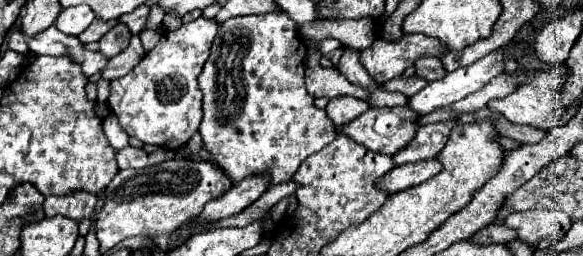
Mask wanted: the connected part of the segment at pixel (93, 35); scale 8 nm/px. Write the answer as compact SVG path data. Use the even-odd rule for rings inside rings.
M95 19L81 35L79 35L79 41L81 43L93 43L93 41L99 41L109 29L113 29L119 21L101 21L101 19Z

